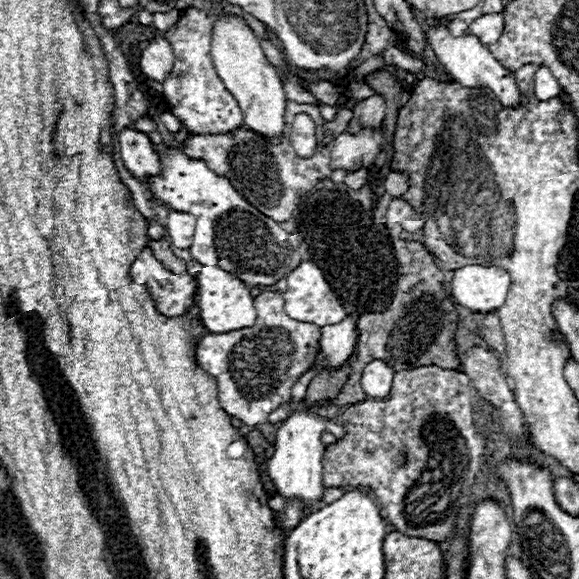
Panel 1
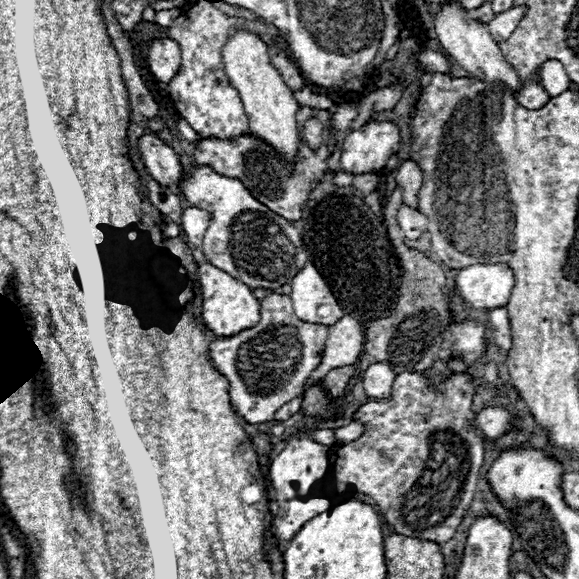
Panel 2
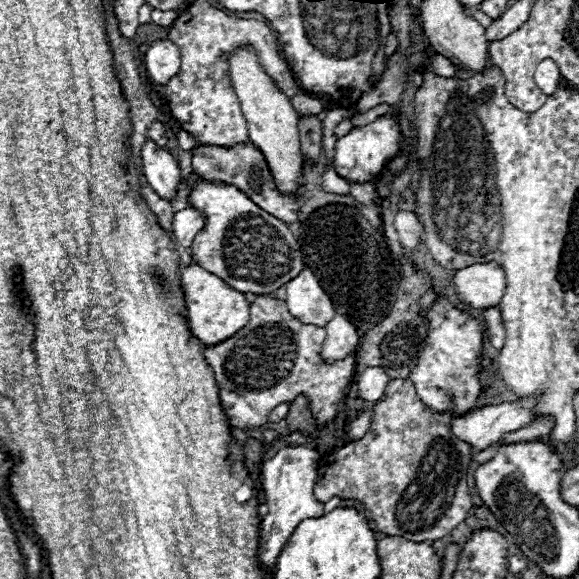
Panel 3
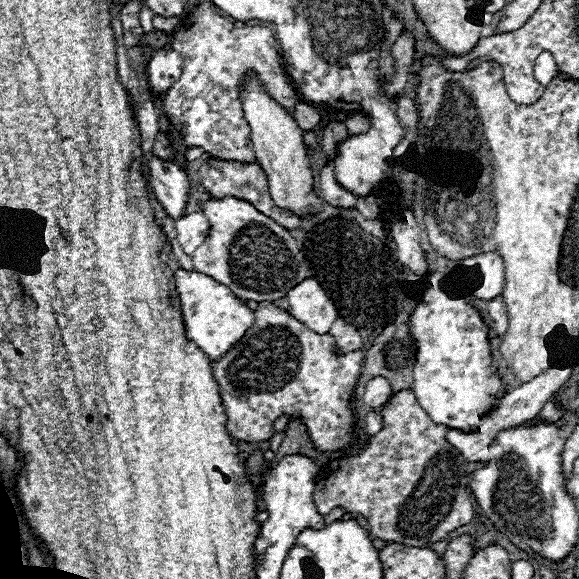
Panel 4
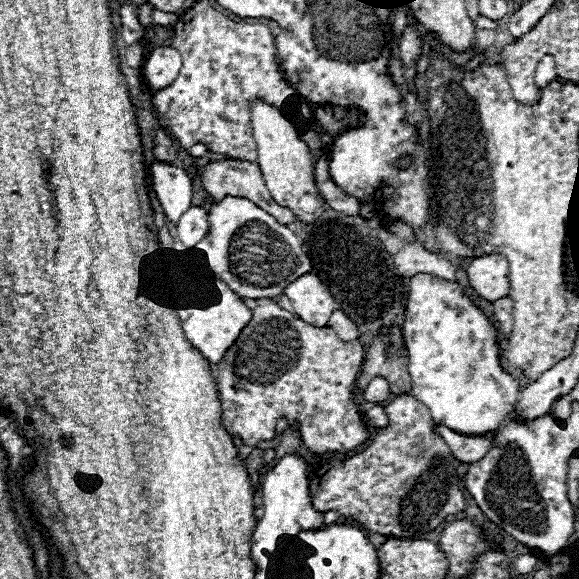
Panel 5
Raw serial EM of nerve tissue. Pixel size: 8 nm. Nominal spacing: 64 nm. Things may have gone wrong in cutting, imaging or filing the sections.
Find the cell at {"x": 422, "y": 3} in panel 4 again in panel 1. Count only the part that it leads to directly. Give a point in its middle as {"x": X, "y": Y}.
{"x": 468, "y": 61}

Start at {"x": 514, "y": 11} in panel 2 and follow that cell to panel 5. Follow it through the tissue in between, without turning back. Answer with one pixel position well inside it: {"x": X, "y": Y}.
{"x": 529, "y": 17}

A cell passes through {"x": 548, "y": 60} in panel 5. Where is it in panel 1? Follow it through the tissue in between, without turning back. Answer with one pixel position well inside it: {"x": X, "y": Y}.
{"x": 546, "y": 88}

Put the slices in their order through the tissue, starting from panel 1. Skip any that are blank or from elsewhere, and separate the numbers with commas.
1, 2, 3, 4, 5

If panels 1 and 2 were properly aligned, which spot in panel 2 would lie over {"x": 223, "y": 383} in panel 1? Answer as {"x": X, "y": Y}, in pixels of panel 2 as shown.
{"x": 230, "y": 383}

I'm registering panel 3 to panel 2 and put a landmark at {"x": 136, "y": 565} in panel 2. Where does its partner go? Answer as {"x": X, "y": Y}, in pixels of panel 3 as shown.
{"x": 146, "y": 563}

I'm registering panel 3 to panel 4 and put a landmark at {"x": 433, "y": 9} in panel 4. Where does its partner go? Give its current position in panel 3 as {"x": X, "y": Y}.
{"x": 435, "y": 15}

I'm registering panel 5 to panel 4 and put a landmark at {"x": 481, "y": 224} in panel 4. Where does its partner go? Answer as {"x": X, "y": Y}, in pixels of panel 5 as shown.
{"x": 483, "y": 230}

